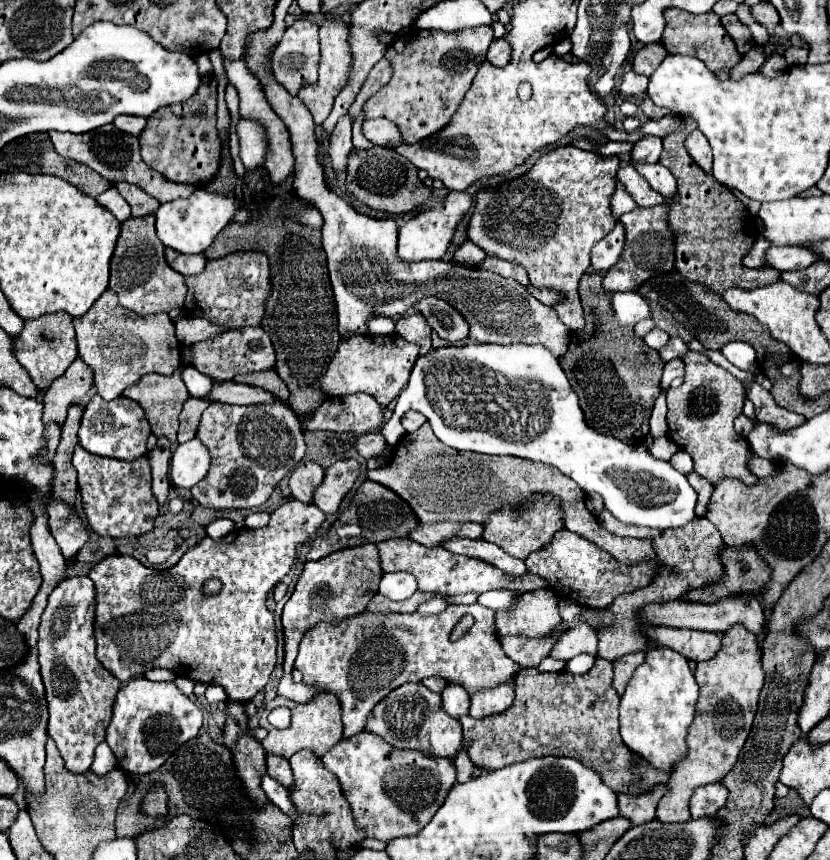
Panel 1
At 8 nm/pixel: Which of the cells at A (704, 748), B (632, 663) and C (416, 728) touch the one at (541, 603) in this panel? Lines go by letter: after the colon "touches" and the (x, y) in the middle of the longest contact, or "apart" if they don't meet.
A: apart
B: apart
C: apart

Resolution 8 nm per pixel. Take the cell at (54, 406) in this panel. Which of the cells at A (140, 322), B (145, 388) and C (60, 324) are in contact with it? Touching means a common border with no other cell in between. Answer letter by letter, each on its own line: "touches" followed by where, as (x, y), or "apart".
A: touches (89, 367)
B: apart
C: touches (61, 374)

